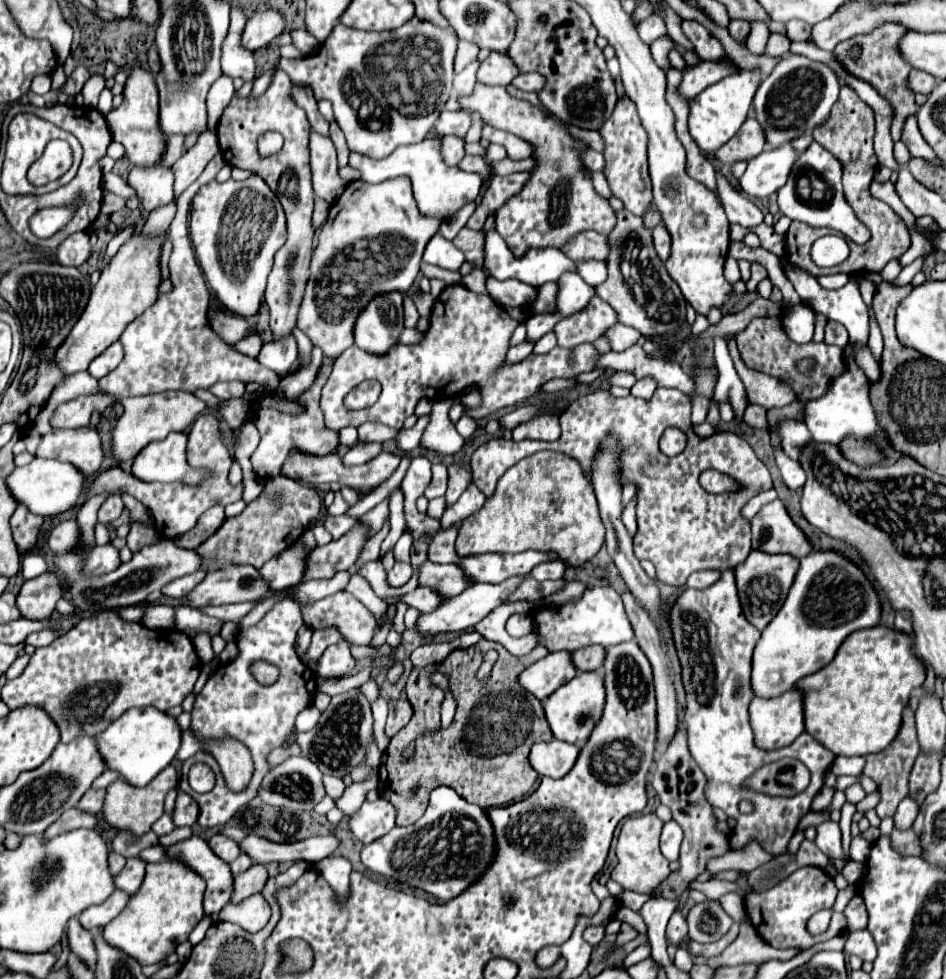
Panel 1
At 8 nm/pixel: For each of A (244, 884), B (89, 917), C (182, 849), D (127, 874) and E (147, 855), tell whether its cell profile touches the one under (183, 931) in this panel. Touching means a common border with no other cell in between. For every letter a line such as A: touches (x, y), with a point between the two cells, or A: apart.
A: apart
B: touches (118, 913)
C: touches (197, 875)
D: touches (142, 881)
E: touches (156, 861)

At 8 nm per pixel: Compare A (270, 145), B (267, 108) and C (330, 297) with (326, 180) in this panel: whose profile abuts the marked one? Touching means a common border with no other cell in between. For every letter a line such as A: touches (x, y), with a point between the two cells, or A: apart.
A: apart
B: touches (310, 165)
C: touches (340, 195)

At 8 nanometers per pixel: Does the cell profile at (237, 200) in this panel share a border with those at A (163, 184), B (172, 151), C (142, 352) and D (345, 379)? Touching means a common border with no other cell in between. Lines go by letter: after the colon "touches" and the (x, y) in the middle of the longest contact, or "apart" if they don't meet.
A: apart
B: apart
C: touches (190, 239)
D: apart

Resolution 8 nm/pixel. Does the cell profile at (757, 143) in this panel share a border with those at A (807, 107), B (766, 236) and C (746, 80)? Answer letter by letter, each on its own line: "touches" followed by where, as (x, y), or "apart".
A: touches (762, 128)
B: apart
C: touches (734, 135)

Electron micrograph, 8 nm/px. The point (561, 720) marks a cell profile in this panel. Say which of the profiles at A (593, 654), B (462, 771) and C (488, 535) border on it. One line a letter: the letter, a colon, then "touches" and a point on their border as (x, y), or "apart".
A: touches (589, 671)
B: touches (546, 719)
C: apart

